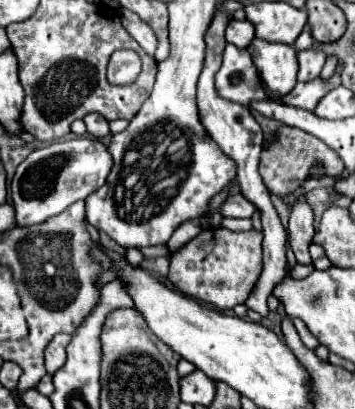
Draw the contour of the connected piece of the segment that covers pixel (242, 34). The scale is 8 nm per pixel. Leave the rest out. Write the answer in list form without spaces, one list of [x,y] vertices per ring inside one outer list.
[[[232,20],[226,28],[226,40],[236,48],[248,48],[254,40],[254,26],[248,20]]]

